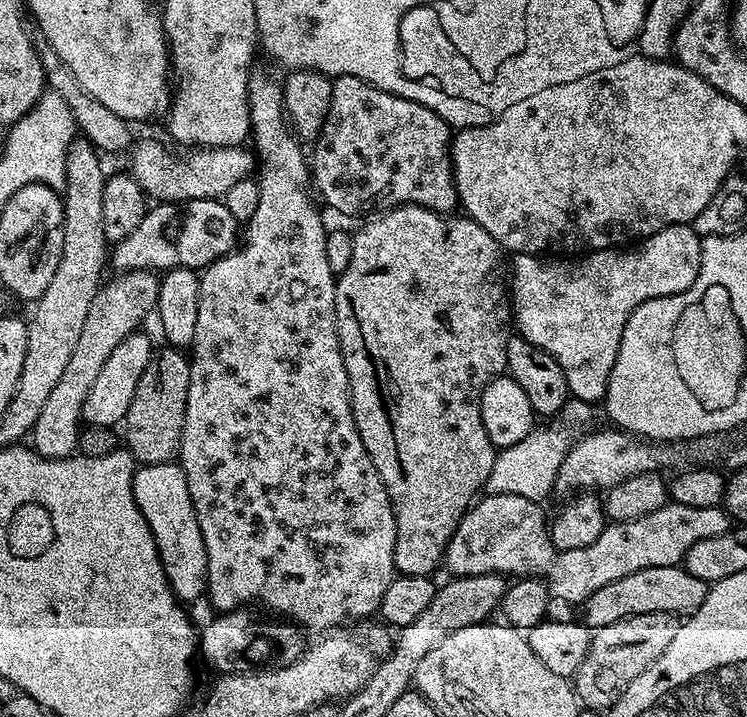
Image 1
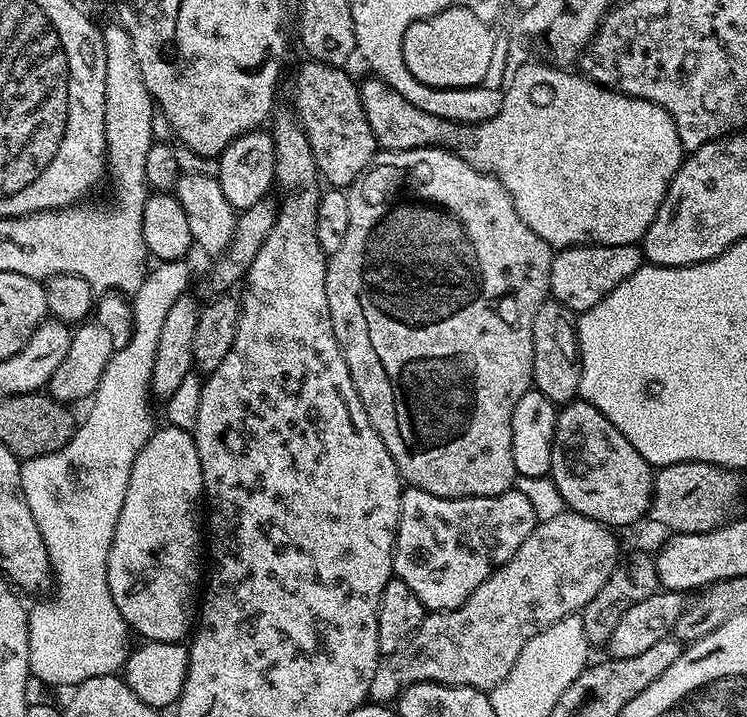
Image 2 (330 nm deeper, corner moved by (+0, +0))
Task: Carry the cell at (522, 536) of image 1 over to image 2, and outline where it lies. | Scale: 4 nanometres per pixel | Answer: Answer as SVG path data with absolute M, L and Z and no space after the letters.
M405 487L400 494L400 521L396 531L396 549L392 551L392 571L395 579L406 582L423 602L428 612L449 612L460 608L490 578L496 569L530 538L537 526L534 509L521 492L503 492L497 496L463 496L442 498L421 488Z

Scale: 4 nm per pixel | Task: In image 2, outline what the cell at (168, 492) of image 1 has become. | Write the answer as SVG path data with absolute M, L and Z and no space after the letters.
M163 427L153 431L146 446L142 446L138 458L134 458L130 486L126 486L126 502L122 502L122 514L118 514L118 526L110 546L108 589L116 600L122 618L135 635L137 632L144 636L140 638L145 641L180 642L194 628L194 605L198 600L196 571L200 568L200 552L202 556L204 483L195 435L186 429Z

